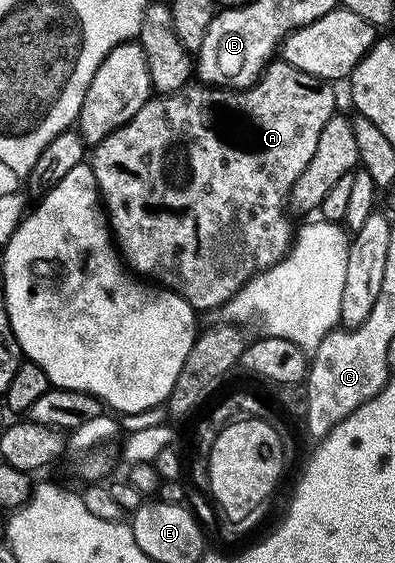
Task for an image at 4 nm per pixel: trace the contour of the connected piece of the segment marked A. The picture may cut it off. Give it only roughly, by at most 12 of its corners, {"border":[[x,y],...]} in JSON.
{"border":[[277,60],[91,154],[119,253],[217,310],[293,245],[337,94]]}

